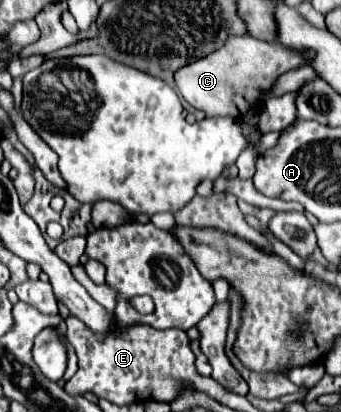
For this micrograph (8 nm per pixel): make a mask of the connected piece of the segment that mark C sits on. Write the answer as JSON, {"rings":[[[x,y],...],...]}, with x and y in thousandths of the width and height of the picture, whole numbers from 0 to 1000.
{"rings":[[[733,83],[680,87],[645,121],[610,131],[610,141],[516,170],[510,199],[528,233],[557,257],[604,272],[604,282],[686,282],[704,291],[733,262],[762,262],[768,218],[786,218],[821,180],[891,160],[891,146],[903,146],[897,131],[862,131],[809,102],[768,102]]]}

